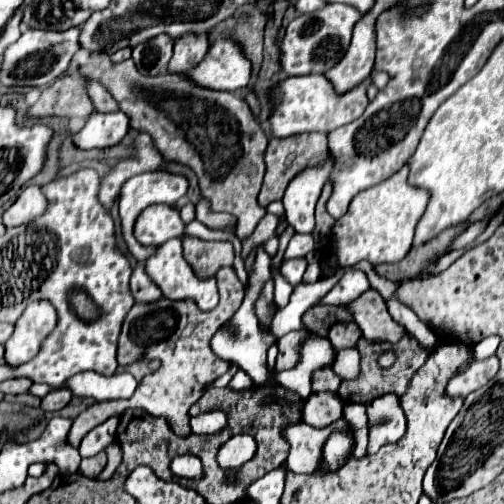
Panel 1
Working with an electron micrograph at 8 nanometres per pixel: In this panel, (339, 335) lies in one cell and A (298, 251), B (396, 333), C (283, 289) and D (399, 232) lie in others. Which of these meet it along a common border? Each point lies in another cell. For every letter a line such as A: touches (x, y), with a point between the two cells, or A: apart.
A: apart
B: touches (358, 326)
C: apart
D: apart

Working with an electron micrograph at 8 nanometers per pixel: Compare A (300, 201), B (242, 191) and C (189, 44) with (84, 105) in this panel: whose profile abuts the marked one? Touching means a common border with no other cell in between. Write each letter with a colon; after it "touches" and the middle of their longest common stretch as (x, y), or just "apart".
A: apart
B: touches (81, 75)
C: apart

